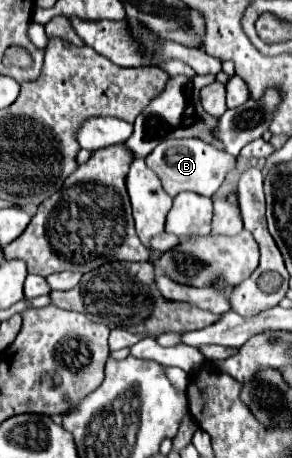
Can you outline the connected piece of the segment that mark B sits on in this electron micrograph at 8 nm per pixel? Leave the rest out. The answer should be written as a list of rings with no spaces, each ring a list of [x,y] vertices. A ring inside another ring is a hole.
[[[168,139],[162,141],[146,157],[146,165],[158,175],[164,191],[170,197],[176,197],[182,191],[212,197],[222,185],[226,173],[236,165],[236,157],[228,155],[226,151],[218,151],[216,147],[210,147],[210,143],[204,143],[202,139]]]

